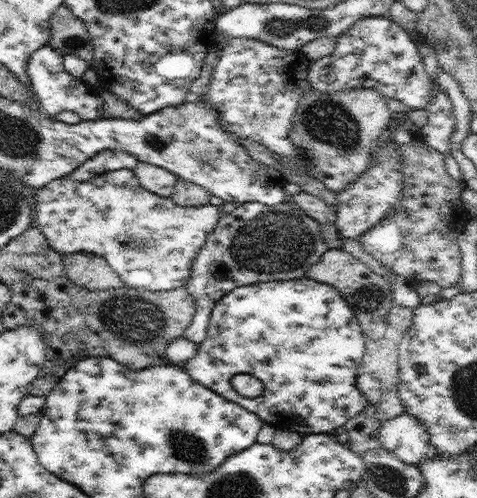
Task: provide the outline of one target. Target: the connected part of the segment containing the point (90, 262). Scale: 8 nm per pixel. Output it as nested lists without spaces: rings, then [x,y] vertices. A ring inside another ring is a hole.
[[[81,252],[72,253],[64,256],[63,263],[67,278],[77,286],[94,291],[125,286],[118,277],[118,273],[100,255]]]

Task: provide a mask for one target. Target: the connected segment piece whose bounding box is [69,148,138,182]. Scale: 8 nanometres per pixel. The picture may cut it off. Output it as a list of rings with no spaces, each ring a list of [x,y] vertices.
[[[108,148],[81,164],[74,172],[69,174],[69,178],[76,182],[86,182],[95,176],[120,168],[134,170],[137,163],[138,160],[131,154],[123,150]]]

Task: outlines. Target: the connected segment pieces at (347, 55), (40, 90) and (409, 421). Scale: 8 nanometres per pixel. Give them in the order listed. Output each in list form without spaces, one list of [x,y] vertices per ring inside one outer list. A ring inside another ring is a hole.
[[[388,15],[366,16],[339,35],[332,54],[311,61],[308,83],[319,91],[378,89],[381,95],[400,100],[412,109],[424,109],[431,103],[433,87],[421,59],[417,41]]]
[[[47,44],[33,52],[28,59],[26,68],[32,91],[40,101],[41,110],[50,116],[62,111],[78,113],[83,120],[98,120],[102,116],[102,99],[100,89],[88,88],[82,77],[80,79],[66,72],[63,66],[63,56]]]
[[[400,414],[384,420],[377,437],[388,452],[395,454],[402,462],[419,466],[431,454],[432,444],[429,432],[420,420],[410,414]]]

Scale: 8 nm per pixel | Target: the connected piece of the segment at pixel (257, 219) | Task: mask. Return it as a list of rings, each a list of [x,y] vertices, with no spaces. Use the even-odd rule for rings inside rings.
[[[290,200],[277,205],[247,202],[237,205],[230,213],[222,213],[216,228],[207,236],[204,246],[193,260],[192,272],[185,286],[194,300],[196,312],[190,326],[184,332],[184,337],[196,345],[204,342],[210,313],[214,310],[216,302],[227,296],[228,292],[240,286],[258,284],[263,281],[304,278],[308,269],[314,266],[328,249],[320,235],[319,222],[308,217],[305,211]]]

